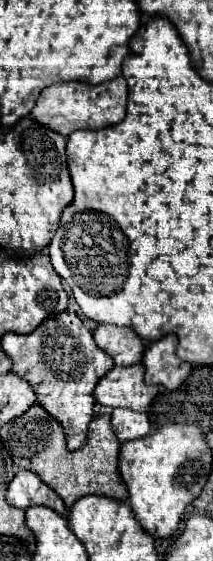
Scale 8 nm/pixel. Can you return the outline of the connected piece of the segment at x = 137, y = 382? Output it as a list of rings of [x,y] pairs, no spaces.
[[[113,366],[95,388],[95,398],[103,406],[111,408],[131,408],[137,412],[147,412],[159,394],[157,386],[149,386],[143,380],[145,366]]]

